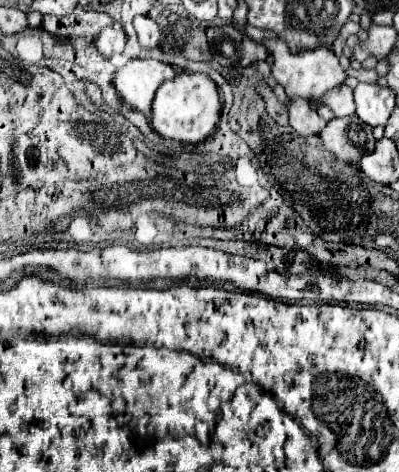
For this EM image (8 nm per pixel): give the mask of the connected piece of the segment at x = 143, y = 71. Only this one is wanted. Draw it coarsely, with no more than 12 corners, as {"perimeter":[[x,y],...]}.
{"perimeter":[[134,58],[114,86],[130,108],[150,114],[156,88],[174,68]]}

